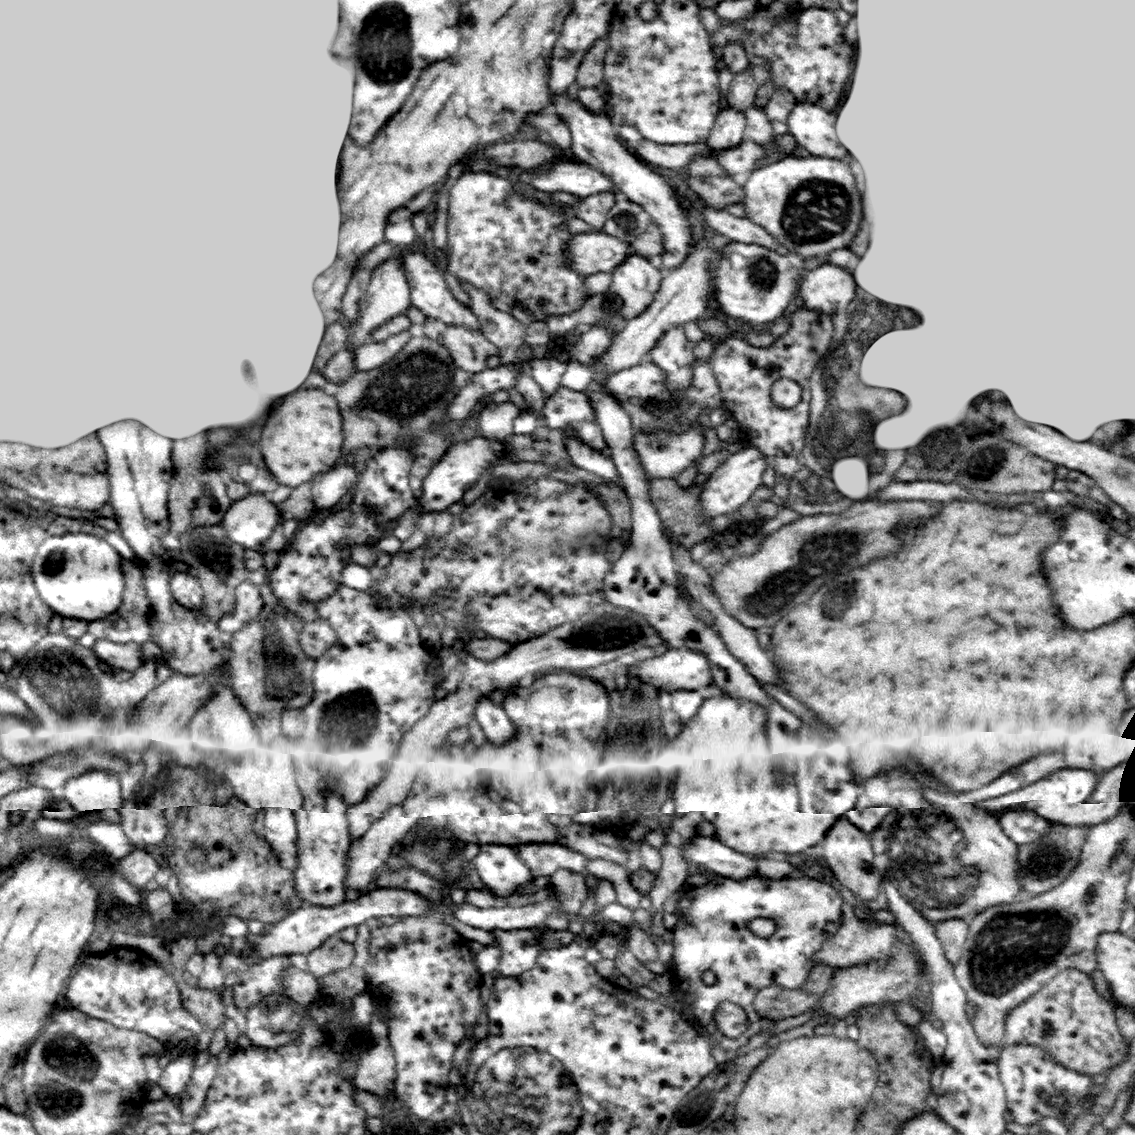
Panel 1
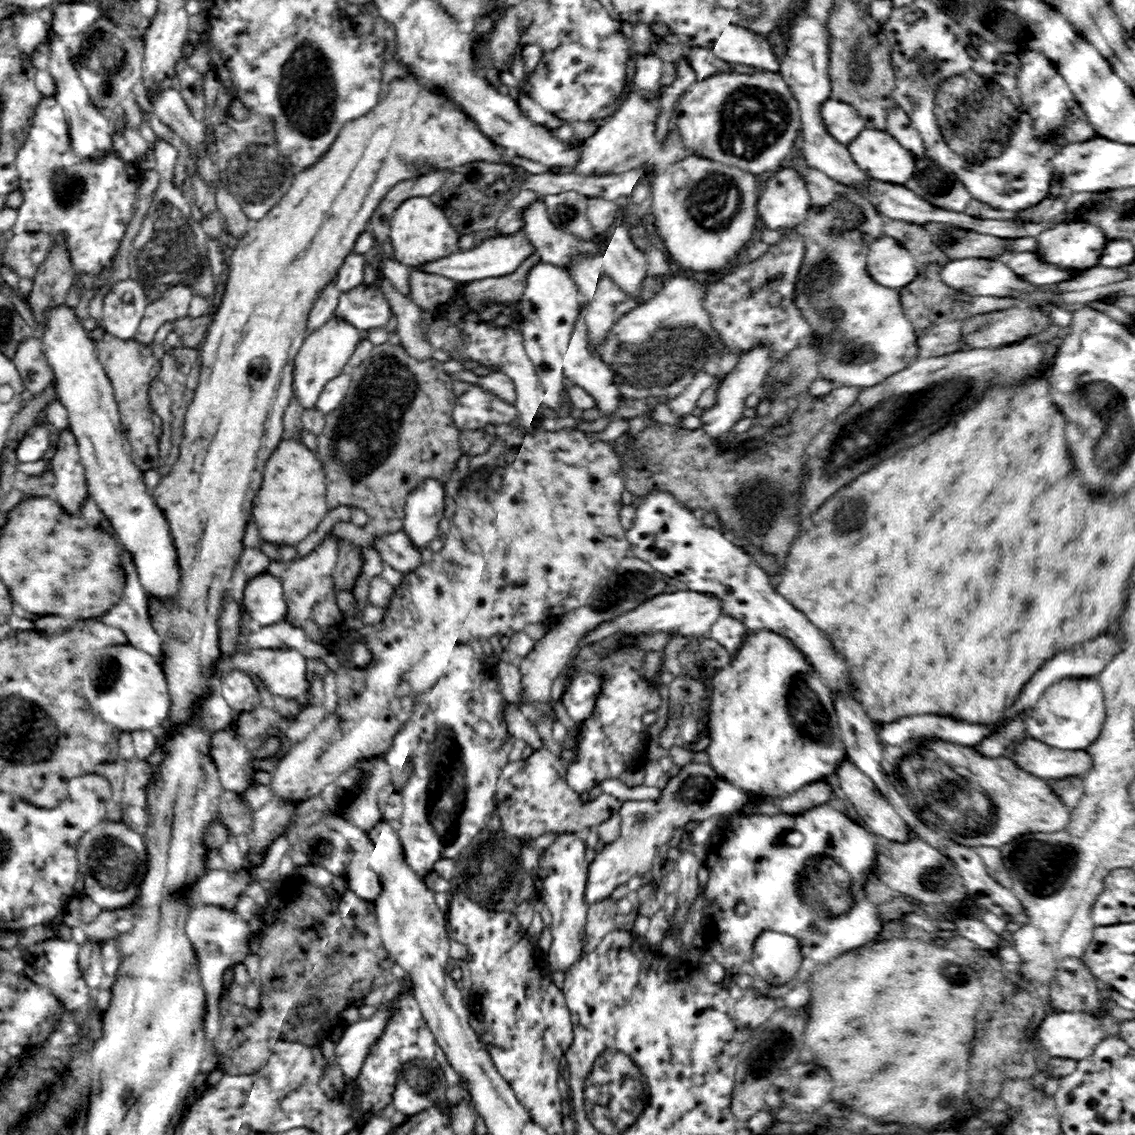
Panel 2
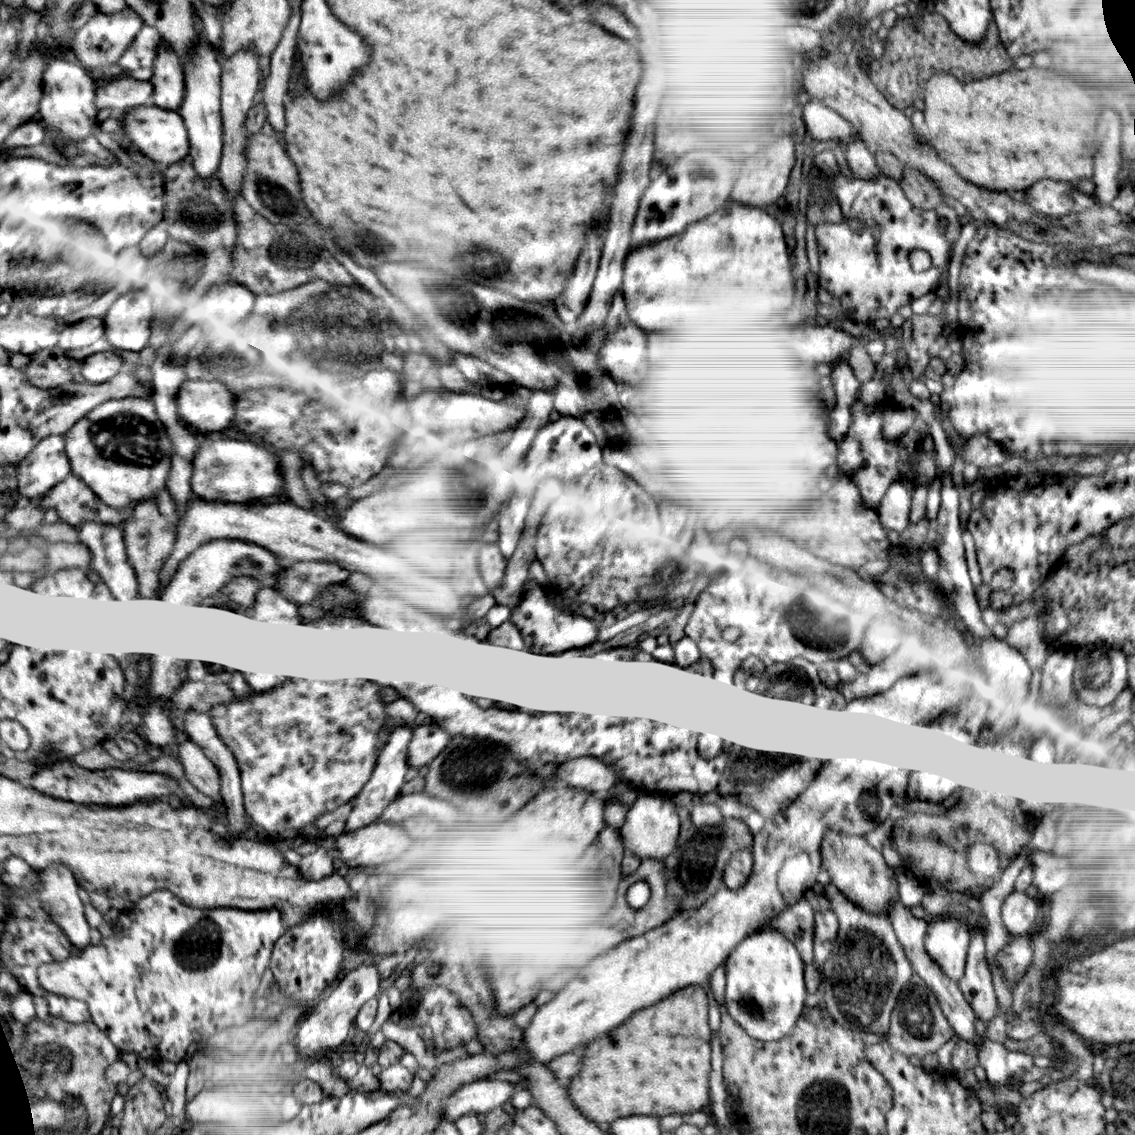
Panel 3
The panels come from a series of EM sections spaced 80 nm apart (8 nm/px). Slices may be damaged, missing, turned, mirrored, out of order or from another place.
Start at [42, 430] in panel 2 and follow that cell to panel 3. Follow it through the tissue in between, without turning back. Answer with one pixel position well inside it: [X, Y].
[532, 1126]

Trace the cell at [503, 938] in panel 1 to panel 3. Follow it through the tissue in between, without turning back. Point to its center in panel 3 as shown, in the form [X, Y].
[980, 449]

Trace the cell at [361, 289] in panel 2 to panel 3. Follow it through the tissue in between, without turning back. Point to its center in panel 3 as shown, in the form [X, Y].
[382, 788]

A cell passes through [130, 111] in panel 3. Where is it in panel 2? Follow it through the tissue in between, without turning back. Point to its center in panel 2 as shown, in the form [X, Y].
[1072, 245]

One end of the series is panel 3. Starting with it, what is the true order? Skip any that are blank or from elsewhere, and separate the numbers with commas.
3, 1, 2

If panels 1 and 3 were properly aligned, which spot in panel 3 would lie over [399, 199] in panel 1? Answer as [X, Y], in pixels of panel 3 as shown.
[299, 872]

